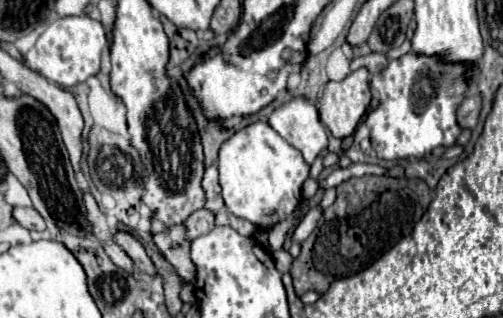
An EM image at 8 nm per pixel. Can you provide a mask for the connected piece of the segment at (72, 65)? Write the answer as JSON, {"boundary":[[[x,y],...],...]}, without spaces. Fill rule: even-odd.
{"boundary":[[[66,16],[48,24],[44,34],[38,36],[36,44],[28,52],[22,52],[22,62],[30,70],[48,78],[50,82],[70,88],[98,74],[100,56],[104,50],[106,50],[106,32],[98,20],[92,20],[88,16]]]}

